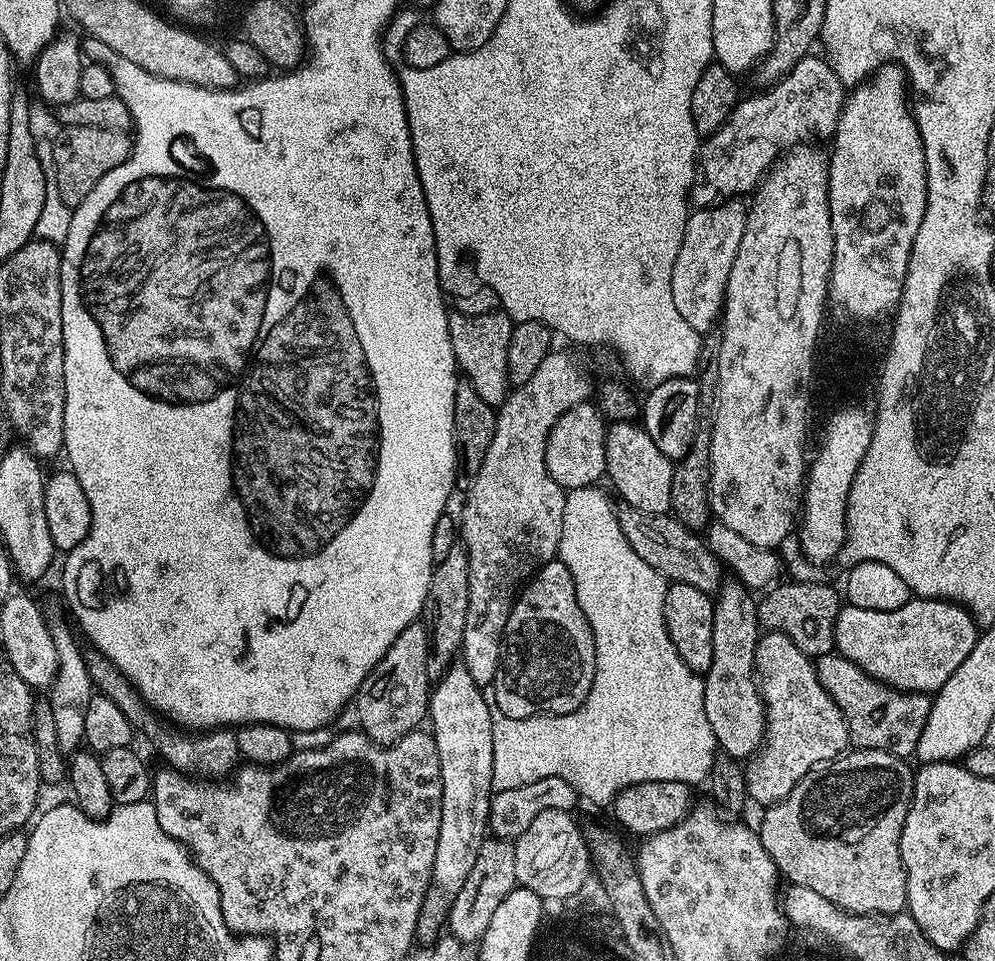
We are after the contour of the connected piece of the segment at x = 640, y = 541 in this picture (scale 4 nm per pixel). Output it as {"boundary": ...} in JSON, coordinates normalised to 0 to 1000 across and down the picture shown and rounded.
{"boundary":[[[623,522],[619,524],[619,538],[625,547],[625,556],[629,556],[629,564],[637,568],[637,576],[649,585],[649,589],[657,589],[661,597],[676,608],[697,610],[697,614],[706,614],[713,618],[724,615],[730,595],[723,581],[712,571],[711,565],[704,562],[696,550],[679,540],[678,536],[649,535],[645,531],[637,531],[637,527]]]}

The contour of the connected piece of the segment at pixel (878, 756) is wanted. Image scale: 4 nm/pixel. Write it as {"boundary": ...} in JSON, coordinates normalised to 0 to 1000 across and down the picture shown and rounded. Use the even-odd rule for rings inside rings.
{"boundary":[[[861,778],[859,780],[853,780],[840,788],[839,791],[831,792],[819,799],[815,803],[812,803],[807,807],[805,812],[798,818],[798,822],[794,822],[794,826],[782,836],[769,840],[767,842],[768,850],[765,851],[764,857],[762,856],[762,865],[764,868],[764,875],[766,880],[770,880],[770,889],[774,889],[774,893],[780,899],[780,905],[784,908],[785,913],[792,920],[801,920],[802,922],[814,922],[814,926],[820,927],[822,930],[826,930],[826,934],[834,934],[834,939],[838,939],[838,943],[842,943],[848,949],[854,949],[857,953],[899,953],[910,948],[913,940],[913,927],[911,926],[911,905],[907,901],[907,889],[905,888],[905,873],[907,872],[907,860],[911,855],[911,847],[915,843],[915,835],[917,834],[917,809],[919,806],[918,796],[913,796],[914,792],[908,787],[899,787],[893,783],[887,783],[886,780],[870,780],[869,778]]]}

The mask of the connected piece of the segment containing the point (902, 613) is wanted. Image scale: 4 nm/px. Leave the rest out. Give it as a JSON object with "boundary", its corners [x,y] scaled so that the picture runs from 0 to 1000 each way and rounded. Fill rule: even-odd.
{"boundary":[[[918,622],[911,631],[903,635],[887,637],[886,635],[866,635],[862,631],[852,629],[845,632],[840,648],[839,677],[856,687],[870,701],[878,707],[892,712],[895,716],[902,716],[908,720],[932,720],[940,722],[945,715],[971,689],[975,676],[979,676],[983,650],[976,637],[965,629],[959,629],[956,624],[926,624]]]}

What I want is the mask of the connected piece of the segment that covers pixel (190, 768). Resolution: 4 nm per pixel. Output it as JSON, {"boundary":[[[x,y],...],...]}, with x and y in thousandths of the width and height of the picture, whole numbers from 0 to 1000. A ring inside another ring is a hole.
{"boundary":[[[92,676],[87,680],[86,697],[92,707],[93,717],[99,723],[111,726],[111,730],[115,730],[115,735],[119,735],[119,739],[127,743],[134,759],[140,765],[142,762],[153,773],[155,781],[161,783],[166,796],[186,805],[196,805],[201,810],[229,810],[236,804],[243,788],[239,780],[237,762],[232,757],[201,760],[194,764],[172,751],[166,751],[157,738],[152,737],[141,725],[137,713],[132,712],[125,699],[119,693],[115,693],[115,689],[109,687],[101,677]]]}

